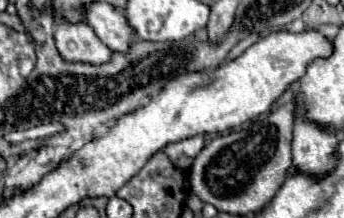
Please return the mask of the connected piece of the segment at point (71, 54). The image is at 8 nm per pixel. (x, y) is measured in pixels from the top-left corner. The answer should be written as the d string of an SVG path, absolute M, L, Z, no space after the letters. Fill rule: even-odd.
M59 20L55 30L55 42L61 58L65 62L87 62L105 64L111 60L111 50L97 38L91 26L79 22L69 24Z

